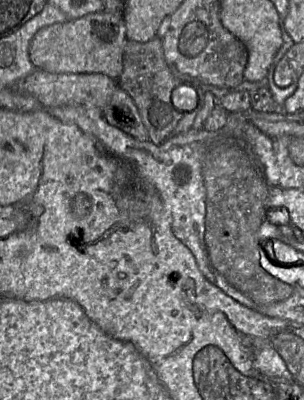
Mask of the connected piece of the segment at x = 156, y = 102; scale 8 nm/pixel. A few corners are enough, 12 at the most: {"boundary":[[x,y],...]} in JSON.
{"boundary":[[162,38],[126,41],[118,85],[133,99],[149,140],[162,145],[190,130],[203,106],[176,110],[183,81]]}

